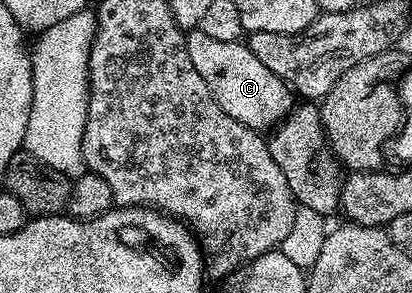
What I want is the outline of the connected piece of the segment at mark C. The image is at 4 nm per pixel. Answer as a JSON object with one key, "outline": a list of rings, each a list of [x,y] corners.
{"outline":[[[198,30],[188,31],[186,38],[193,67],[197,69],[197,74],[201,74],[201,78],[205,78],[205,86],[209,86],[213,98],[217,98],[221,110],[225,110],[229,118],[237,118],[237,122],[256,130],[271,130],[291,111],[291,89],[284,80],[277,78],[277,74],[273,74],[273,70],[268,70],[259,61],[257,54],[253,54],[246,43],[239,40],[220,42]]]}

